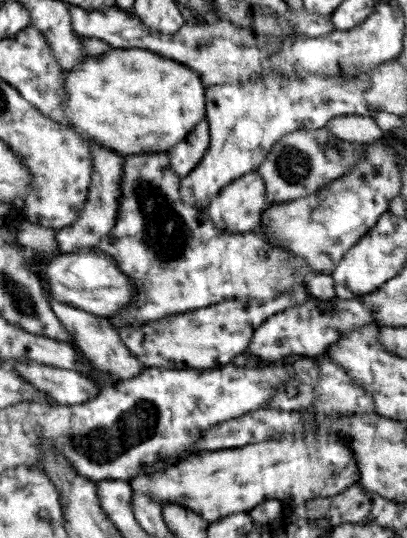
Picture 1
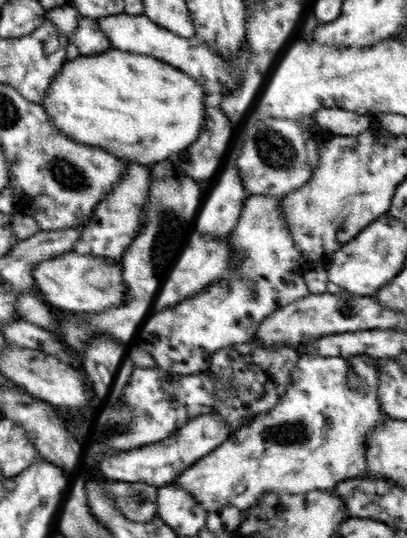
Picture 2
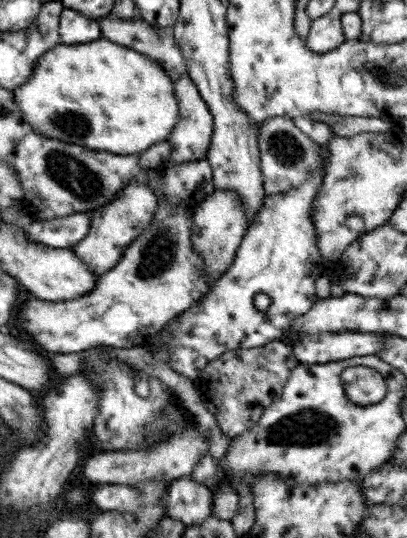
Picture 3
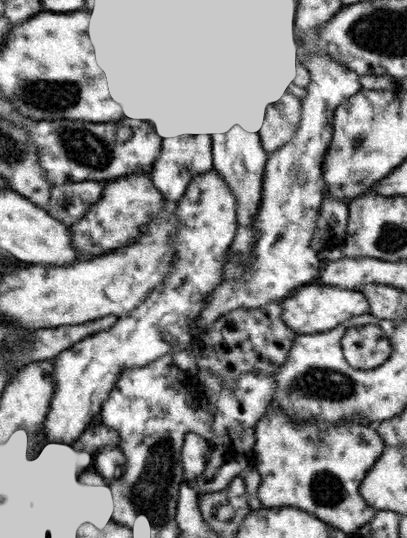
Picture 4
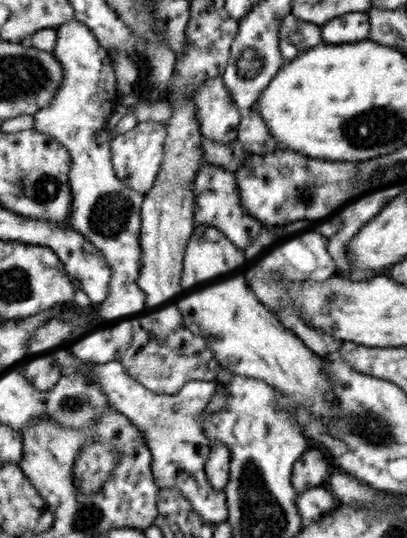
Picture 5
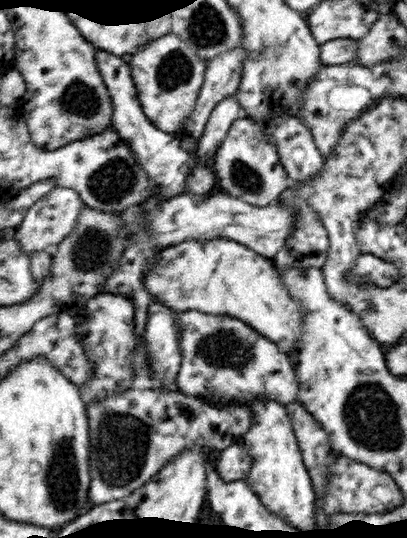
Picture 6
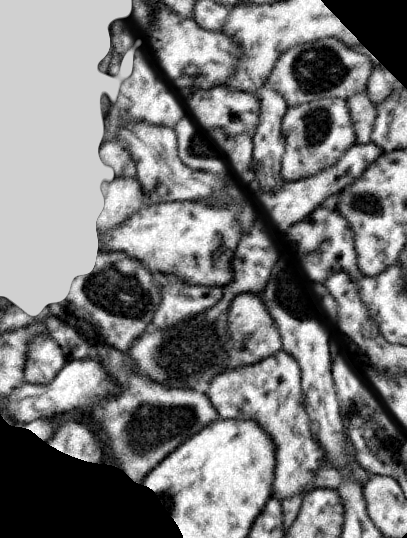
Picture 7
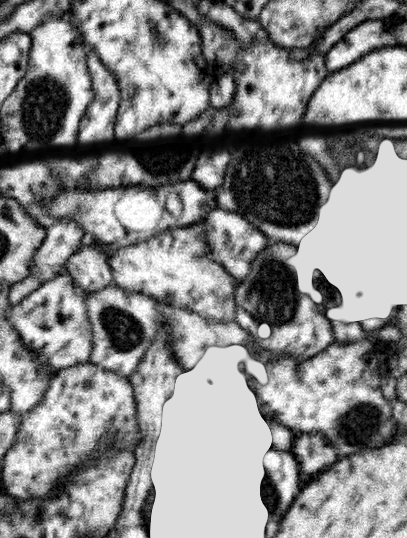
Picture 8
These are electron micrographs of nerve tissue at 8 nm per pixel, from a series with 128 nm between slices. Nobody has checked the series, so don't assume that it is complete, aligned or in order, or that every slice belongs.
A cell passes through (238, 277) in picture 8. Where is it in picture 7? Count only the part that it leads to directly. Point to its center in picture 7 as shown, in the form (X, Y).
(179, 300)

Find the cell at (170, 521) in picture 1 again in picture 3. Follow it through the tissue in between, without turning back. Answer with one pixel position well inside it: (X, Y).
(188, 501)

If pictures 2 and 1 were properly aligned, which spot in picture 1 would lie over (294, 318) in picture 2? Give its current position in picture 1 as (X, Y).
(301, 322)

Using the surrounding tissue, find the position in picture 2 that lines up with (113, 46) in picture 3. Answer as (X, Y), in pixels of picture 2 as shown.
(123, 51)

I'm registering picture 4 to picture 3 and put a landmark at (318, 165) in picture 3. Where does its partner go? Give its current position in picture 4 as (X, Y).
(314, 129)

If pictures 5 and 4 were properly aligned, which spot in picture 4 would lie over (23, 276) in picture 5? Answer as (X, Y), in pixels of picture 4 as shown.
(386, 230)

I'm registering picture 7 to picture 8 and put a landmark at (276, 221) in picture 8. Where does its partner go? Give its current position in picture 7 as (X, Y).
(162, 333)

